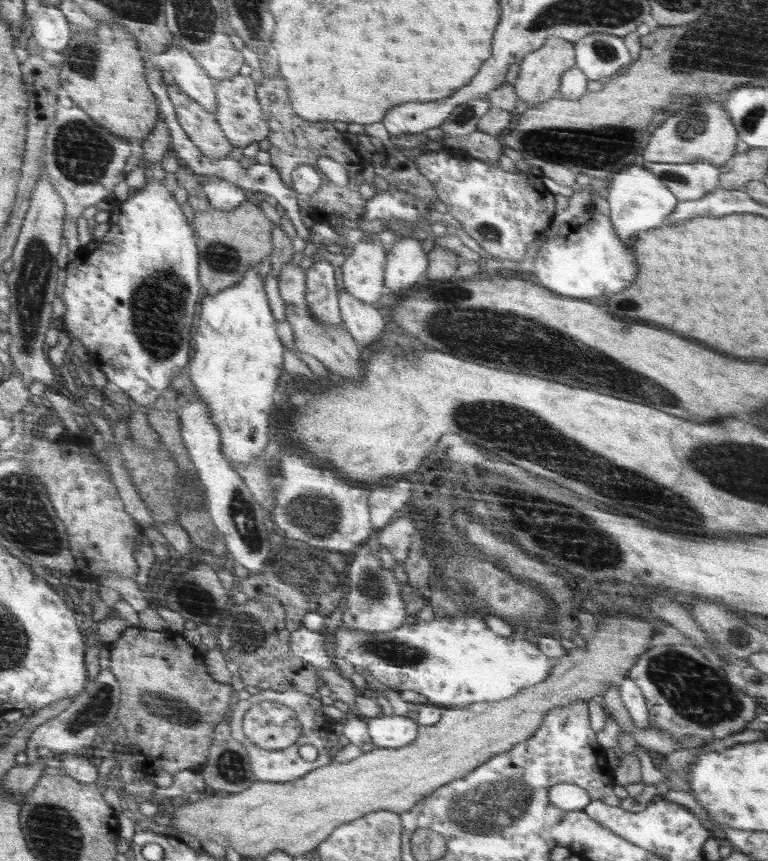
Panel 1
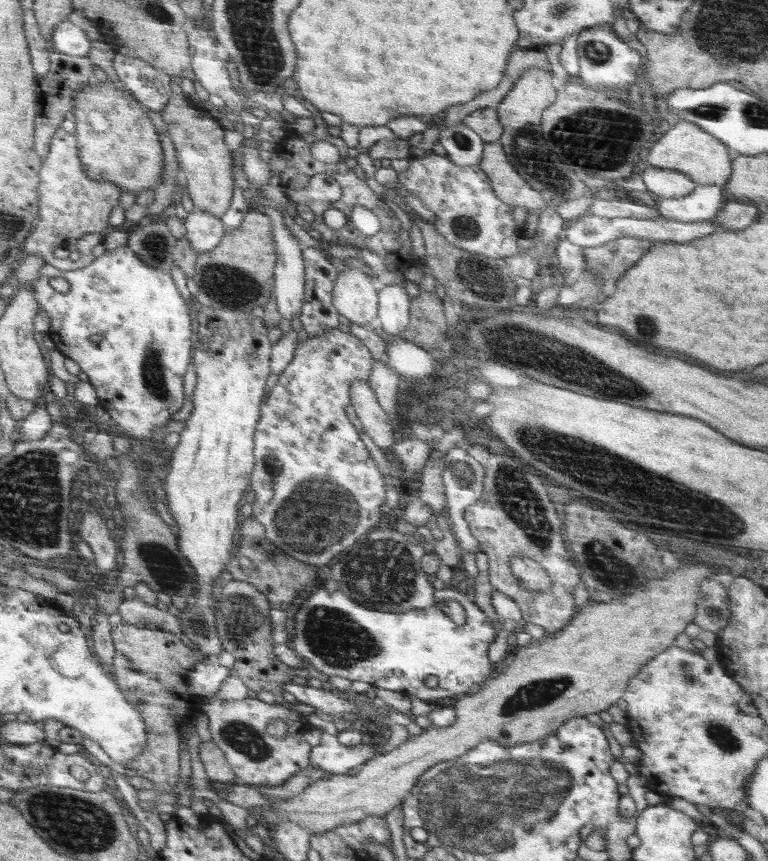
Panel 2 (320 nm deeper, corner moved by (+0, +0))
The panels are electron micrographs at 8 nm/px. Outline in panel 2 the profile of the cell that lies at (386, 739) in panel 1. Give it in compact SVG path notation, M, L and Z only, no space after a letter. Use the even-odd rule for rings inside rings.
M321 733L320 743L313 747L310 755L309 767L320 767L329 775L344 774L375 757L376 750L370 745L346 746L338 742L337 736Z

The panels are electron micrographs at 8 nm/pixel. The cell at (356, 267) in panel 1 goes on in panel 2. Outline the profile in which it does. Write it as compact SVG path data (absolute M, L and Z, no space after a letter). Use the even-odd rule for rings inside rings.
M346 268L336 278L332 304L349 324L368 327L368 322L376 318L376 308L380 308L380 296L366 274Z

